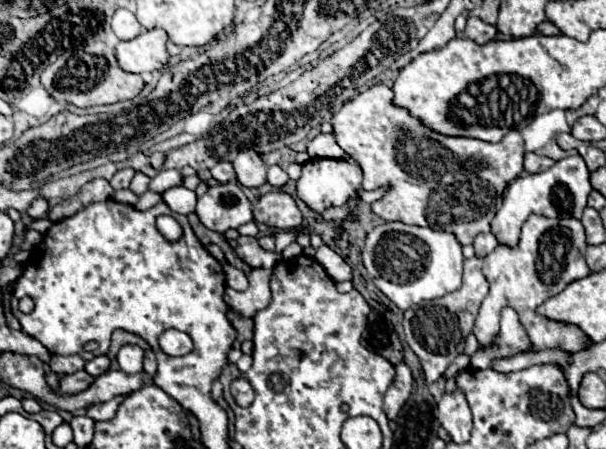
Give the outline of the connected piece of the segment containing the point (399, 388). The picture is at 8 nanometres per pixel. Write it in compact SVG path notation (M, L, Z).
M398 363L396 365L396 377L384 395L384 413L388 419L398 417L402 405L408 401L408 397L412 393L412 383L414 383L414 379L412 379L408 365Z

